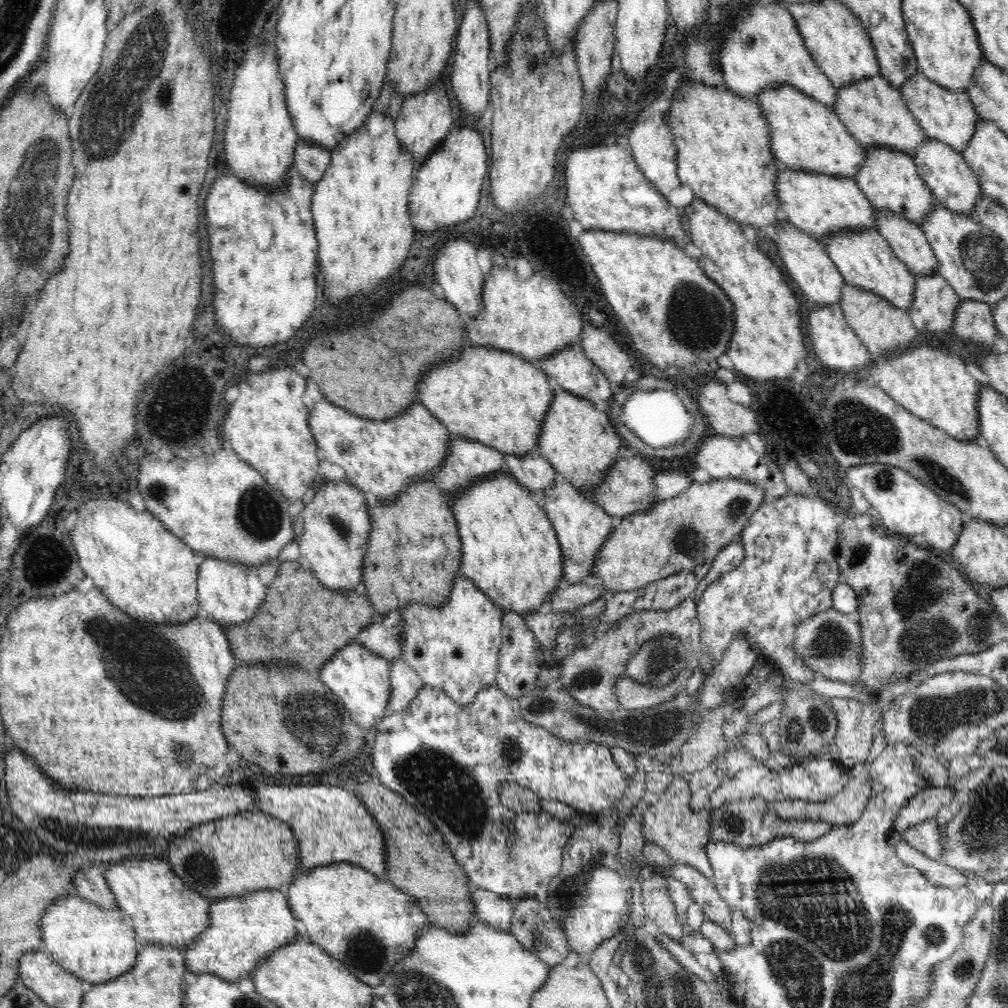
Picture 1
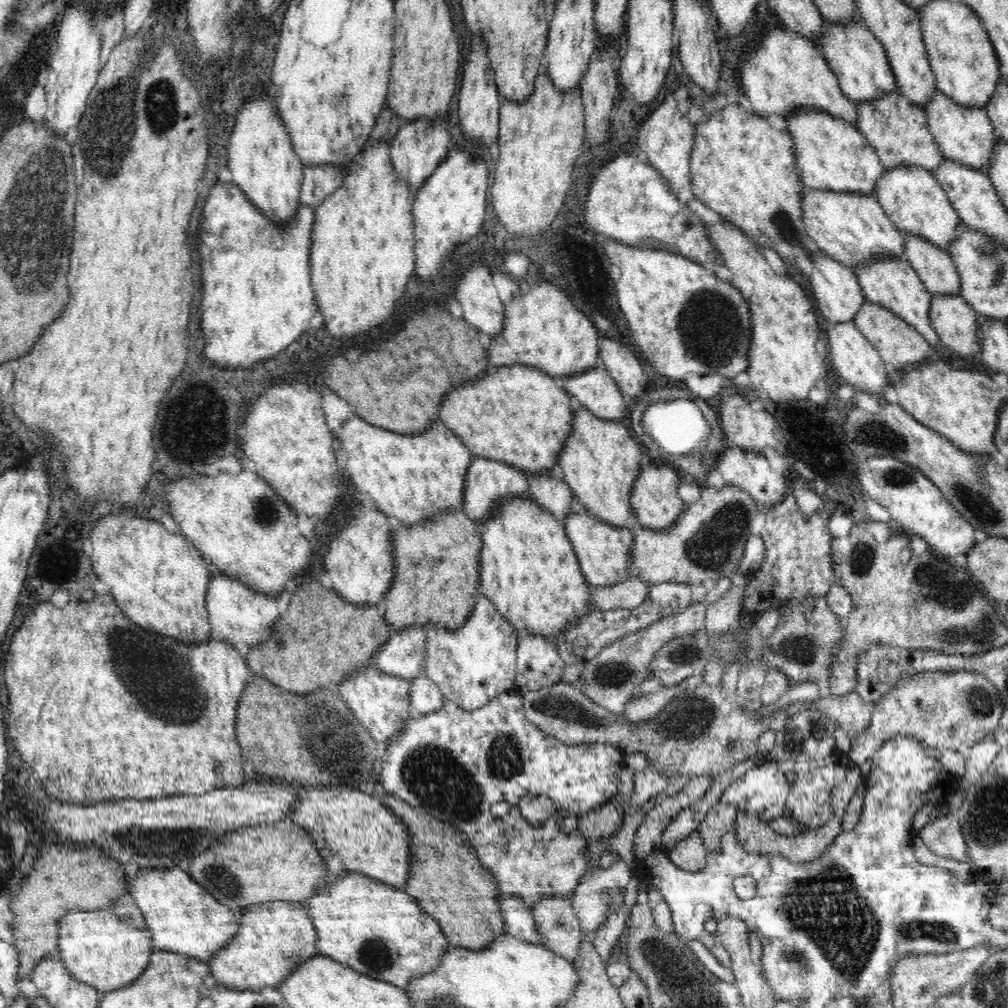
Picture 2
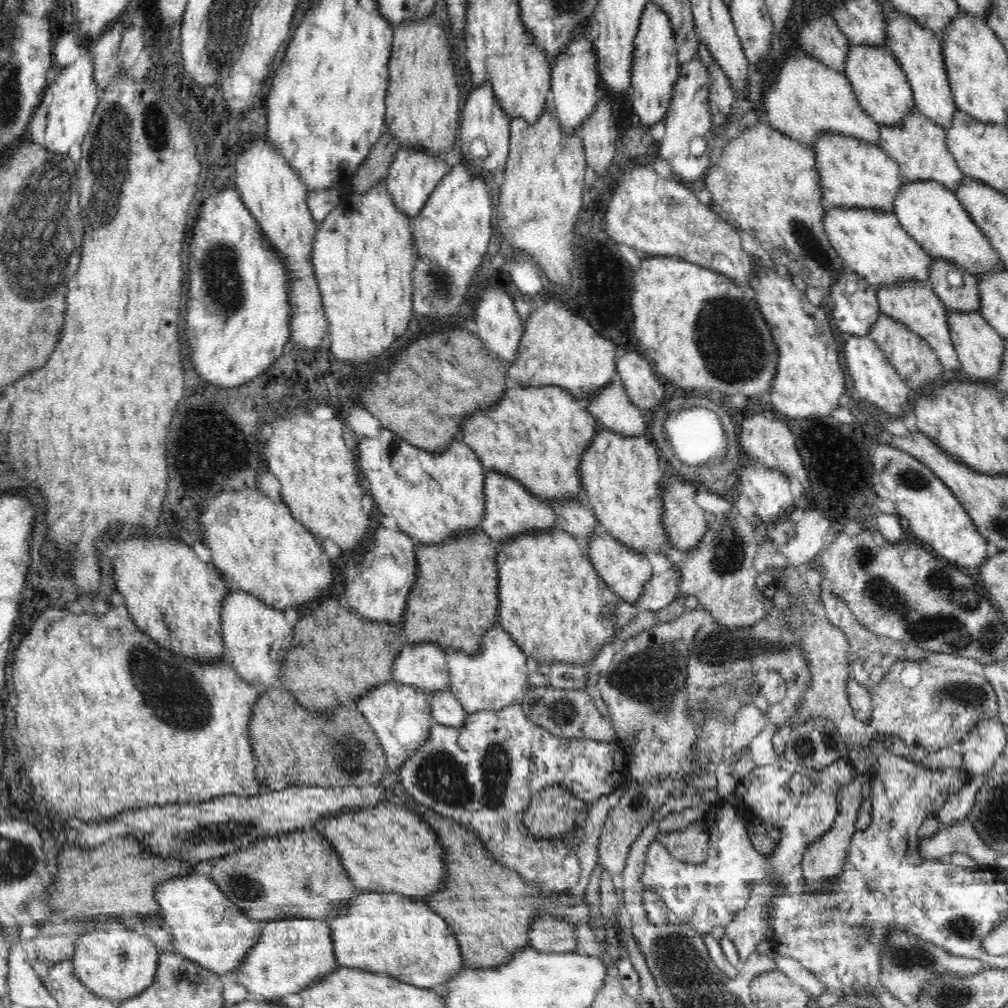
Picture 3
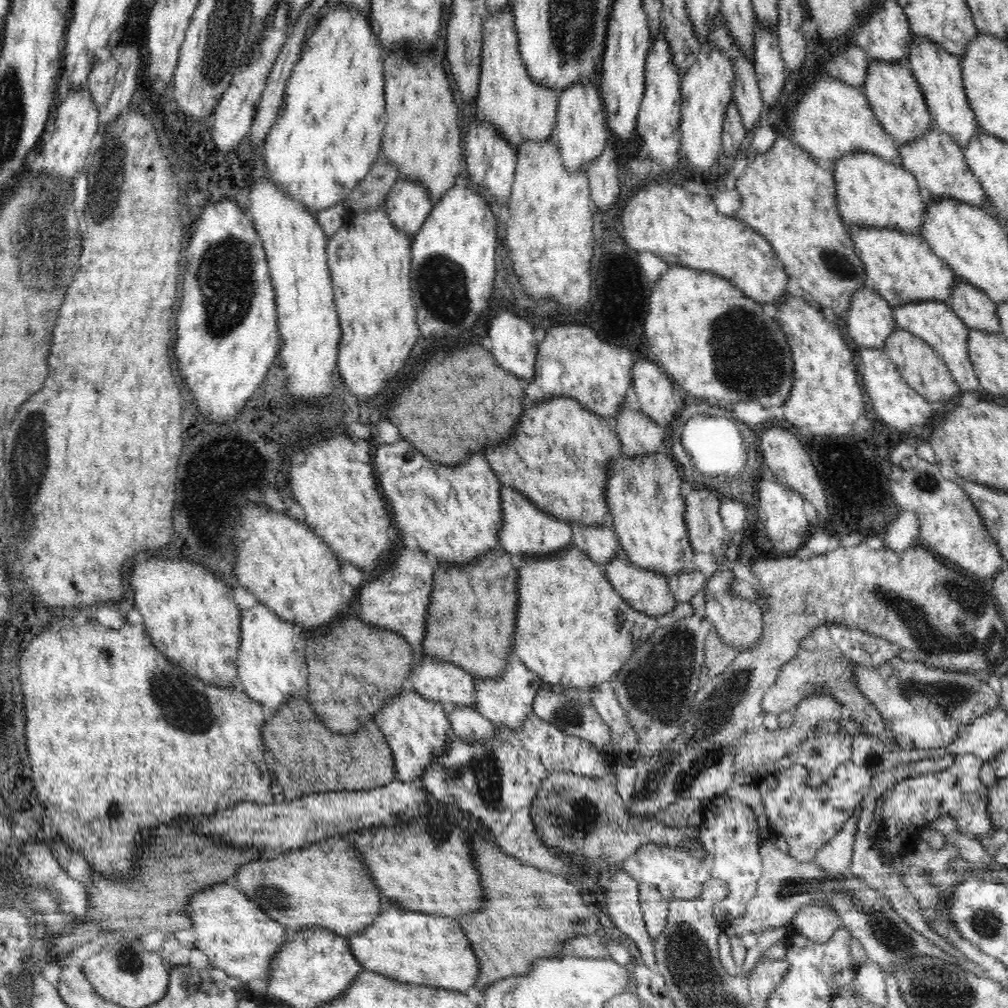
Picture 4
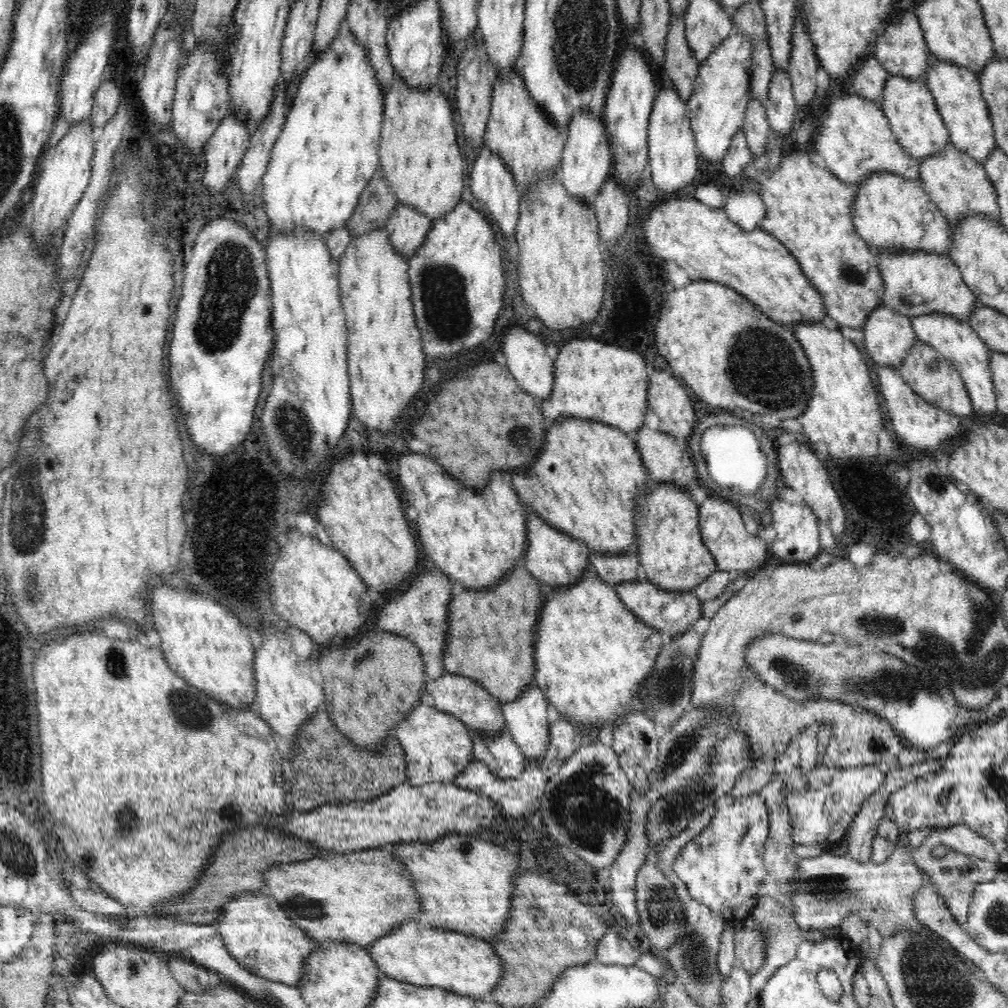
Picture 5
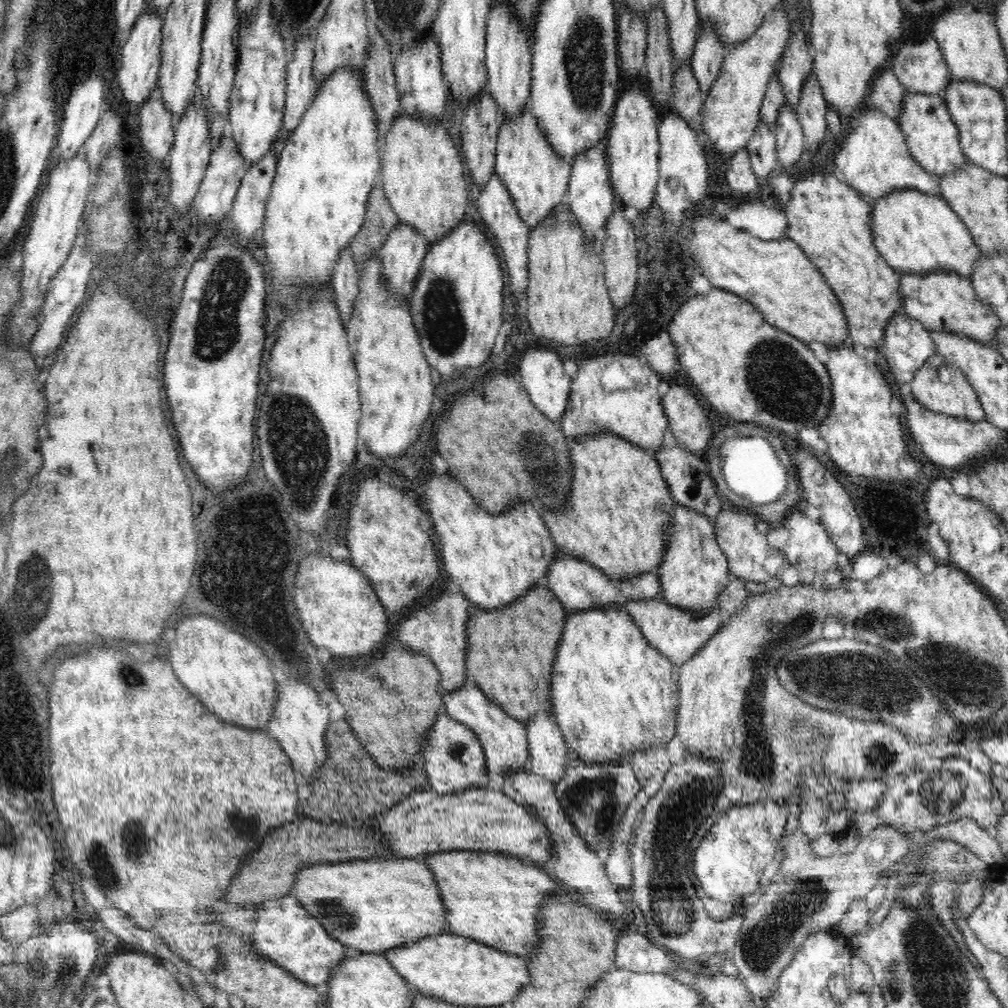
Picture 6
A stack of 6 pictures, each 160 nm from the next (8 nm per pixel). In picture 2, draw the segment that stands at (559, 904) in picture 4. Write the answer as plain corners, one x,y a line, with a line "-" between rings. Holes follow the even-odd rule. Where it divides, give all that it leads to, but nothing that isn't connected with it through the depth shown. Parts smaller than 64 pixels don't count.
385,794
378,799
405,824
410,835
409,877
403,888
399,890
412,895
418,906
439,922
449,940
450,948
464,947
468,950
479,951
495,941
499,934
506,933
498,897
498,894
502,892
493,880
491,872
481,865
476,856
476,850
470,845
468,837
454,826
428,814
426,811
414,808
396,795

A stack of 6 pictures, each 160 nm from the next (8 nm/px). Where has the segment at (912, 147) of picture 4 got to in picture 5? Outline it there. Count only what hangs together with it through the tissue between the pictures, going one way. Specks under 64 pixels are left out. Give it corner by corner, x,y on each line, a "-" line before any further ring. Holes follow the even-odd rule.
948,143
941,152
934,153
918,163
922,186
928,191
931,201
948,219
950,226
958,226
966,218
976,215
990,217
1002,225
996,191
982,163
957,149
952,143

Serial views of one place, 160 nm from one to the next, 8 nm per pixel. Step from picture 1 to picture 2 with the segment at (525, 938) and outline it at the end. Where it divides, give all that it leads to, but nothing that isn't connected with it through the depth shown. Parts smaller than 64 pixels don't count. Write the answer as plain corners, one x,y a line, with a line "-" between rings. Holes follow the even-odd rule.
545,898
531,907
541,944
554,954
573,961
578,956
583,934
571,899

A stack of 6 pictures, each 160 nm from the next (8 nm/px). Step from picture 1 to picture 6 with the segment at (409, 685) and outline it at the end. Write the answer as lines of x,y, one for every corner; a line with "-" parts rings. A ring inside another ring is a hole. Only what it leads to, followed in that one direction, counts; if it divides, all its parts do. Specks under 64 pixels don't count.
514,772
504,776
502,792
511,797
514,802
522,806
529,806
531,813
543,822
544,828
549,832
550,839
554,841
551,857
547,860
544,870
558,882
576,888
579,902
591,906
607,917
618,918
624,916
624,904
620,901
617,886
609,879
605,865
597,853
586,847
584,840
578,836
576,829
568,820
560,801
557,799
554,784
534,772

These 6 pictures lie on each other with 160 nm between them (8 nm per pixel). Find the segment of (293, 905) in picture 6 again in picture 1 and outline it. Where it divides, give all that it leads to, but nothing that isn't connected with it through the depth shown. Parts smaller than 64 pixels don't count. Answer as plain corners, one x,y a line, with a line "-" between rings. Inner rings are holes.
126,857
122,861
110,863
106,867
105,879
115,894
117,908
131,917
131,923
136,931
136,942
138,945
156,943
161,945
172,945
184,950
191,945
199,934
208,928
211,900
202,896
199,892
186,886
177,874
172,872
172,867
166,858

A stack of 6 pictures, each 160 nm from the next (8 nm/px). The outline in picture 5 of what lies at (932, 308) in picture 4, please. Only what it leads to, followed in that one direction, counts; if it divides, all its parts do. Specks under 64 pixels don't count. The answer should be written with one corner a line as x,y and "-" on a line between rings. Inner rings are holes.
928,313
909,319
917,338
935,348
941,357
947,359
960,374
969,392
976,415
978,417
996,416
998,410
991,377
992,371
990,371
990,349
982,342
978,333
966,320
960,320
944,313

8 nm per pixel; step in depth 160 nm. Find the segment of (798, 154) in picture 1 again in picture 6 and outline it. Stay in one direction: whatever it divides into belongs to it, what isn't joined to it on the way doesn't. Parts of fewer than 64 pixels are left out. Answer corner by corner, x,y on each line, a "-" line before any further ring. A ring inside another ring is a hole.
894,189
885,197
876,199
872,206
871,220
874,245
892,269
900,273
912,274
926,274
936,270
944,270
971,278
982,252
976,246
976,240
972,239
972,235
968,233
968,228
940,196
926,194
916,189

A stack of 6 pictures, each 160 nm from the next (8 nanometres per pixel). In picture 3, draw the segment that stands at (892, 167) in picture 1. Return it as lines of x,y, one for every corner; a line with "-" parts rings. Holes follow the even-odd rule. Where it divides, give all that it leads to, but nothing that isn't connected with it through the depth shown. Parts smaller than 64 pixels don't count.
904,182
895,194
893,205
893,213
904,231
932,258
948,260
976,277
1005,267
1000,261
998,251
980,228
976,227
968,211
956,198
955,191
951,191
939,182

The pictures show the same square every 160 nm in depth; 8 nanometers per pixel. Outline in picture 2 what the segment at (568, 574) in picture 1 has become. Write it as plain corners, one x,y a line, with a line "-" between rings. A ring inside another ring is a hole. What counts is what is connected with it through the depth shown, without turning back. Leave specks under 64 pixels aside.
577,498
567,515
566,520
562,520
562,525
578,557
588,586
591,588
610,586
632,577
630,567
634,535
631,528
616,527
600,521
585,509

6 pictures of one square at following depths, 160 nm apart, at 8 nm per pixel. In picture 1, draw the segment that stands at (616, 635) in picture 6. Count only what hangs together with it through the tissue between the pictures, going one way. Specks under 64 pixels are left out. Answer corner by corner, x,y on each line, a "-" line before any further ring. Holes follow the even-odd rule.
500,469
475,485
459,490
449,505
462,543
460,574
476,584
502,610
514,611
520,616
542,610
541,606
551,594
565,585
563,554
555,528
542,507
532,499
530,491
512,480
507,469

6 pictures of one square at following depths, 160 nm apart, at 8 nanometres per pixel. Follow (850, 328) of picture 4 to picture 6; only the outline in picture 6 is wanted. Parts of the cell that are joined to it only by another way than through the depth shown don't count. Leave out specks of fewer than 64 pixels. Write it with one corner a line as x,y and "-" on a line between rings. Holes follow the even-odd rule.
898,309
884,327
884,342
881,351
890,372
900,386
910,382
914,375
918,374
920,368
938,353
937,346
929,332
930,329
927,329
920,321
909,317
902,309

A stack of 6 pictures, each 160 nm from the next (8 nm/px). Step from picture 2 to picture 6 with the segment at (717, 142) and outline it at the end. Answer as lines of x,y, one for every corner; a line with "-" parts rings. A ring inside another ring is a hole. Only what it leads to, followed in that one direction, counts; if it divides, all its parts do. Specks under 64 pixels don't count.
812,170
806,176
793,181
790,199
781,209
788,221
786,237
800,246
812,265
822,273
824,280
834,291
836,299
842,303
851,343
860,351
868,348
881,350
884,327
887,326
890,317
898,309
902,309
904,300
900,295
899,277
894,274
894,269
886,263
874,245
871,220
873,208
860,199
854,187
836,179
833,173

